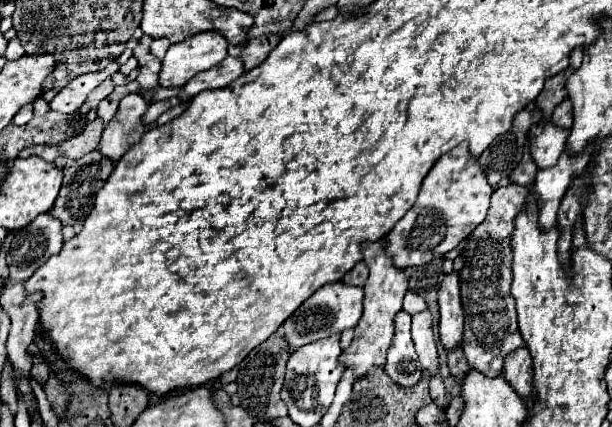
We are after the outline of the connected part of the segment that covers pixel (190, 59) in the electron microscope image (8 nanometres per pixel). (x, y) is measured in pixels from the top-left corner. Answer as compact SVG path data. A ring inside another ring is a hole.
M207 31L203 35L193 35L183 43L171 45L159 73L161 87L183 87L193 75L207 71L227 57L227 41L215 33Z

